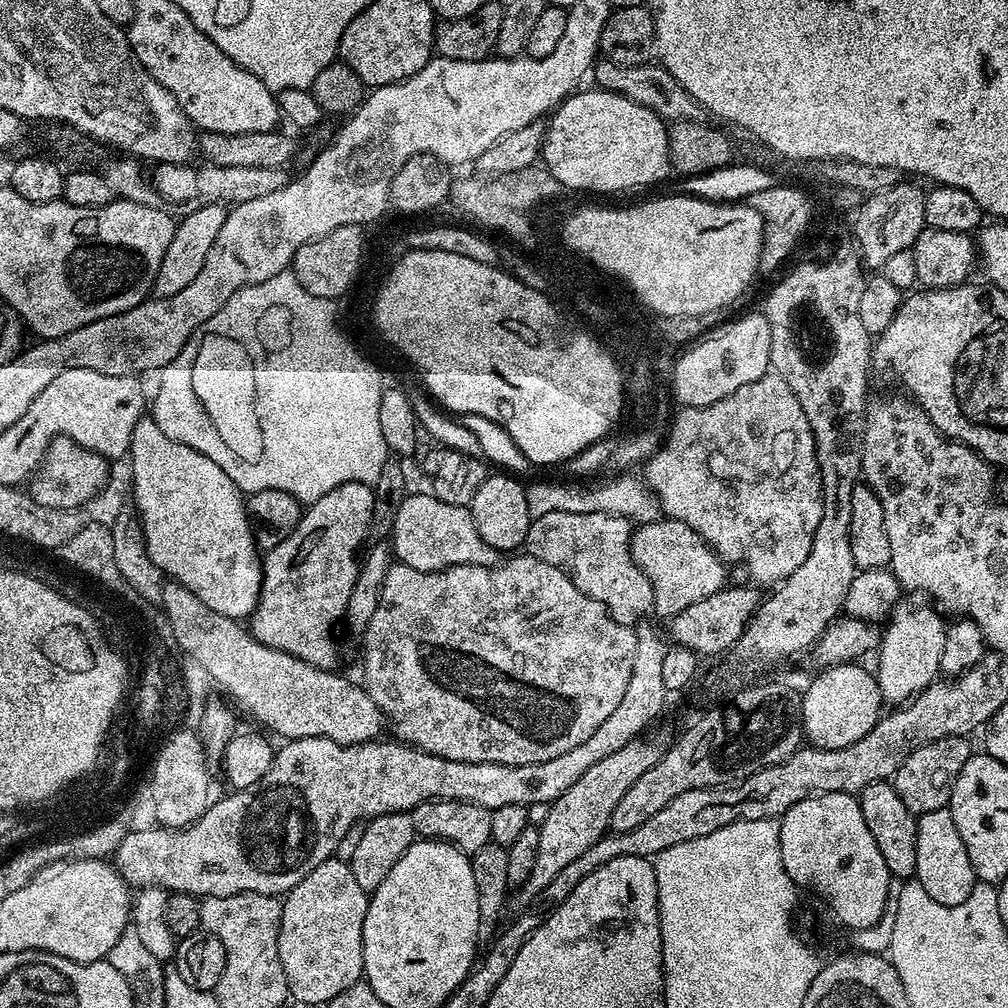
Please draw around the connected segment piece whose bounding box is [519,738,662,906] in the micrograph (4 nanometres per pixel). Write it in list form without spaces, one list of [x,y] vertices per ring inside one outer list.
[[[644,738],[634,739],[622,746],[622,750],[614,750],[610,758],[602,758],[602,762],[590,766],[590,770],[586,770],[586,774],[582,774],[582,778],[578,778],[578,782],[574,782],[566,794],[562,794],[562,798],[555,800],[545,811],[548,813],[544,821],[538,824],[538,859],[534,861],[534,870],[530,870],[530,878],[526,878],[519,889],[521,905],[533,903],[536,895],[546,890],[546,886],[554,882],[554,877],[569,862],[574,862],[574,858],[579,858],[591,844],[598,842],[609,831],[610,814],[614,814],[614,806],[618,806],[622,794],[626,794],[626,790],[630,790],[630,786],[634,786],[634,782],[638,782],[638,778],[642,778],[642,774],[646,774],[646,770],[650,770],[650,766],[654,766],[661,755],[661,749],[647,744]]]

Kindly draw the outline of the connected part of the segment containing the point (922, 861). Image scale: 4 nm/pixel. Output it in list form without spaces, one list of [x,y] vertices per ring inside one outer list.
[[[947,808],[930,810],[922,814],[916,821],[916,837],[918,838],[918,866],[915,879],[942,906],[958,906],[970,898],[970,890],[978,883],[974,870],[970,866],[970,854],[966,854],[966,846],[958,834],[958,826],[954,826],[954,818]]]

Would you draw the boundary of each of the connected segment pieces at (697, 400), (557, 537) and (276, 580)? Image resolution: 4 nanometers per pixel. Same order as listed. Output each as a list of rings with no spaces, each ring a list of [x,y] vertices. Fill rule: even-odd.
[[[763,311],[748,312],[737,320],[725,319],[715,328],[705,332],[676,360],[672,368],[672,392],[676,395],[677,405],[685,408],[701,408],[714,402],[722,402],[734,390],[758,382],[758,378],[769,375],[770,322],[766,322]]]
[[[550,513],[533,519],[523,542],[527,555],[538,558],[542,562],[550,562],[550,566],[558,566],[594,602],[602,602],[602,606],[614,618],[614,622],[635,626],[645,619],[647,612],[654,608],[654,590],[646,578],[646,574],[633,561],[628,544],[634,531],[633,521],[626,517],[610,516],[606,513],[574,514]]]
[[[346,482],[336,486],[330,494],[322,494],[307,505],[298,526],[263,557],[260,597],[250,617],[250,631],[258,642],[319,668],[337,667],[332,627],[343,621],[350,602],[358,571],[356,547],[365,543],[375,501],[371,484]]]

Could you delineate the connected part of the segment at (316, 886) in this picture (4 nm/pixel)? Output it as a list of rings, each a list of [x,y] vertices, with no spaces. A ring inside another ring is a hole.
[[[324,860],[282,900],[278,958],[293,1001],[326,1006],[342,990],[361,983],[364,974],[364,923],[369,893],[358,886],[346,860]]]

